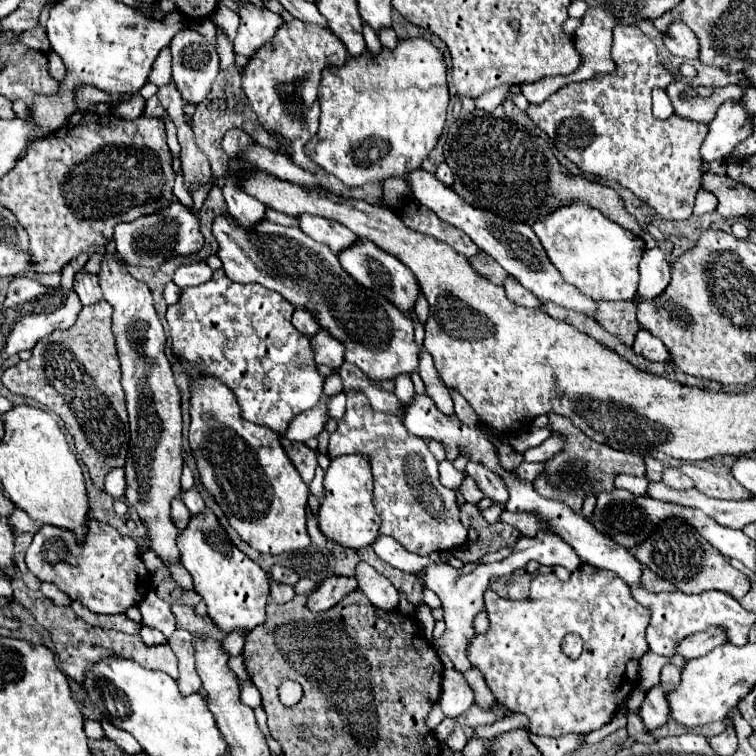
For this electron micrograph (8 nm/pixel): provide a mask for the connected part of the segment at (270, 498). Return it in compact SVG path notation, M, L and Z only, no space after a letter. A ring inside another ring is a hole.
M198 375L190 377L190 429L188 439L192 455L198 465L200 483L214 497L224 511L228 523L236 533L256 551L280 555L306 549L312 541L306 533L306 499L310 495L308 485L300 479L296 467L288 459L280 435L268 427L248 423L240 417L240 407L234 393L216 377Z

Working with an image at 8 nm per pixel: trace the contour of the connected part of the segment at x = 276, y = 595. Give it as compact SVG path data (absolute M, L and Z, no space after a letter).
M272 583L272 587L270 587L270 599L274 603L288 603L288 601L292 601L294 595L296 595L294 593L294 587L290 587L290 585Z

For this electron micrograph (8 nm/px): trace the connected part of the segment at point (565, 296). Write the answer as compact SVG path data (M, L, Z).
M424 169L414 171L412 175L406 175L406 181L421 205L434 211L442 221L446 221L466 233L484 253L494 257L512 277L516 277L520 281L520 285L530 289L538 301L542 301L542 303L552 301L564 309L572 309L586 317L594 317L598 313L598 303L594 299L590 299L588 295L582 295L574 285L564 281L564 277L550 263L544 247L540 245L538 237L534 235L534 231L528 225L510 223L506 219L490 215L490 211L482 211L482 209L476 209L476 207L464 203L464 199L460 199L460 195L456 195L450 187L440 183L432 173L428 173Z

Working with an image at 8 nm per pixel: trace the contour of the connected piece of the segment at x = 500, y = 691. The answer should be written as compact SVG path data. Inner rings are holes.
M580 565L568 583L562 583L554 573L548 573L548 575L536 575L532 579L532 587L530 587L530 597L526 601L508 601L508 599L502 599L498 597L496 591L488 589L484 593L484 603L486 603L486 611L488 611L488 619L490 619L490 629L482 635L476 635L476 639L472 639L472 647L468 647L468 659L474 667L478 667L486 679L486 685L488 689L492 691L492 695L496 697L498 703L506 705L510 711L514 713L524 713L530 723L530 731L536 733L536 735L546 735L546 737L562 737L566 733L590 733L594 729L600 729L604 727L606 723L610 723L616 707L630 695L632 689L636 689L638 685L638 663L640 663L640 657L648 651L648 643L644 639L644 631L648 627L648 609L646 607L640 607L640 603L636 603L628 591L628 583L624 583L616 573L612 571L604 571L604 569L596 569L596 567L588 567L588 565ZM568 633L576 633L582 637L584 641L584 651L578 659L570 659L562 653L560 649L560 643L562 639L568 635Z

